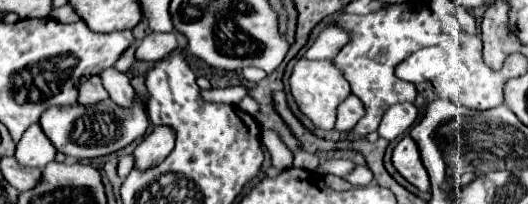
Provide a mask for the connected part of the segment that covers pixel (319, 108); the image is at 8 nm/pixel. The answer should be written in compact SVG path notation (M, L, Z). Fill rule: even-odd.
M298 60L292 76L290 76L290 92L298 104L298 110L316 126L322 130L332 130L336 122L336 108L340 102L344 102L350 94L350 84L346 84L346 78L338 68L334 68L332 60Z

